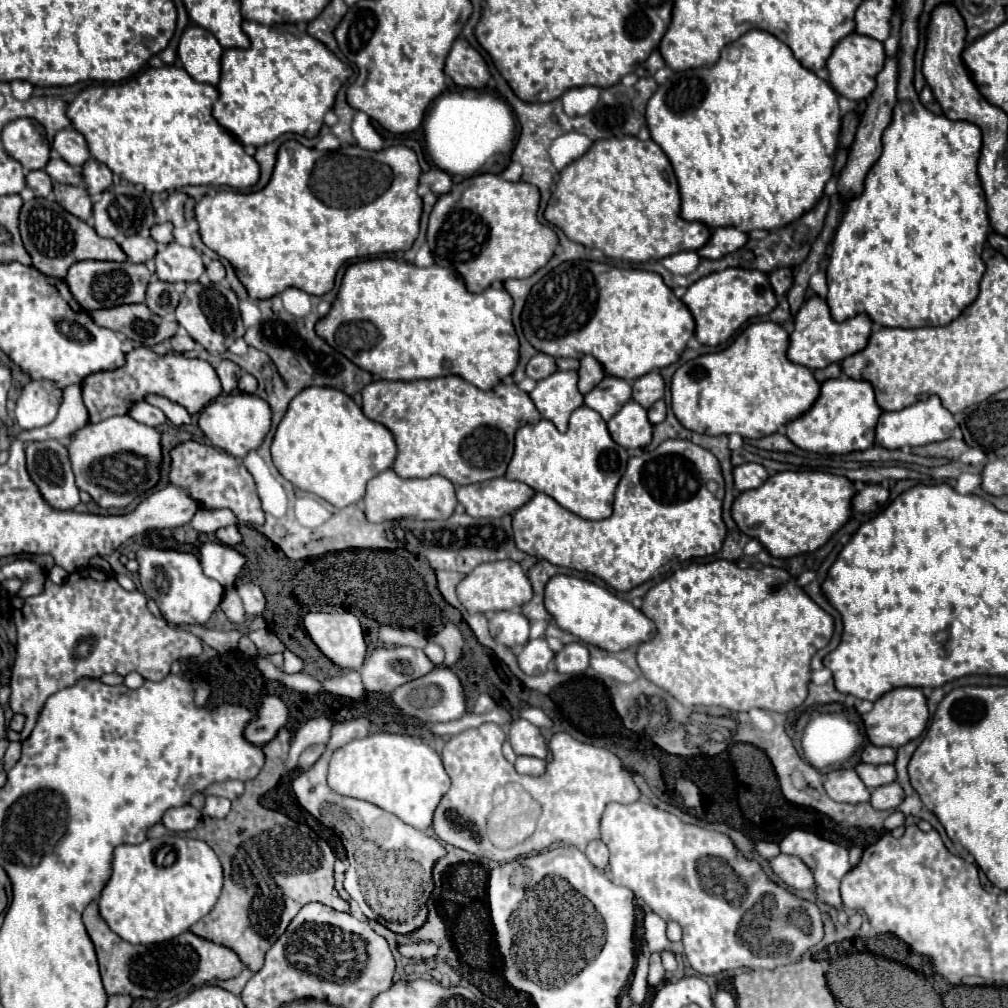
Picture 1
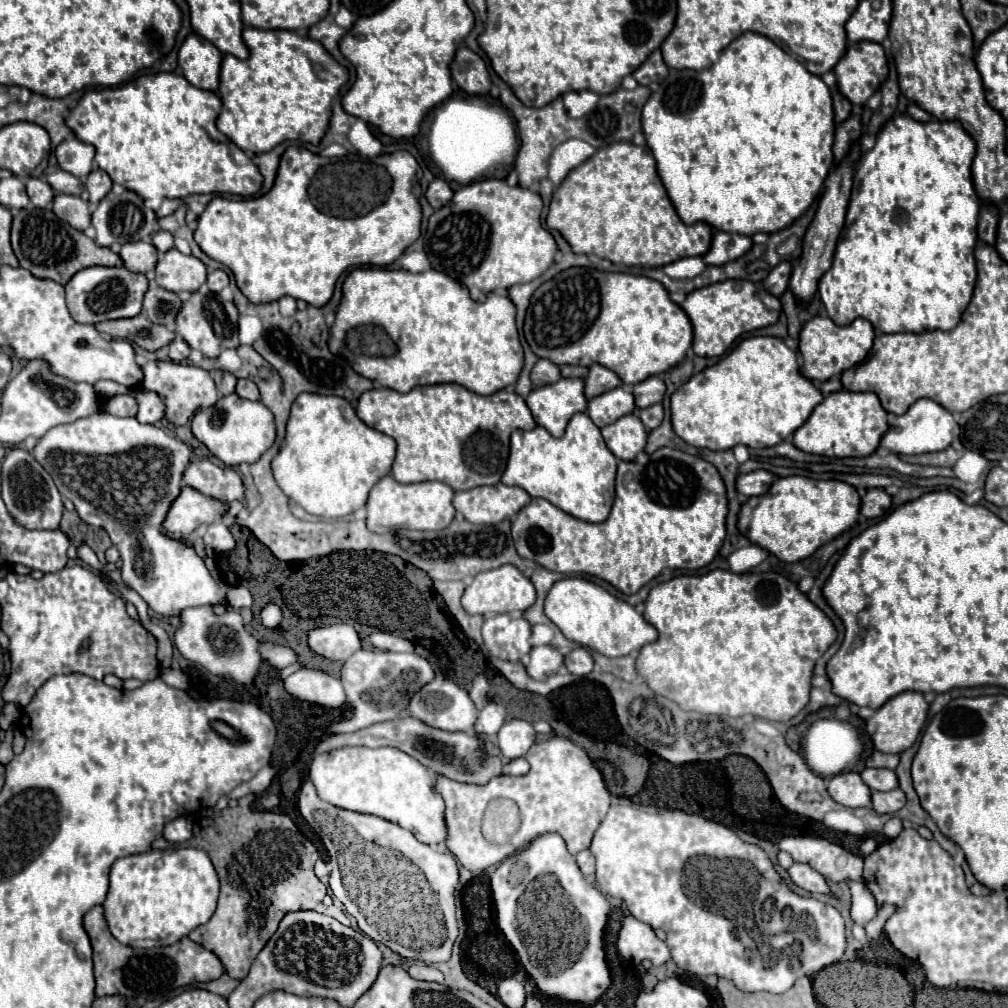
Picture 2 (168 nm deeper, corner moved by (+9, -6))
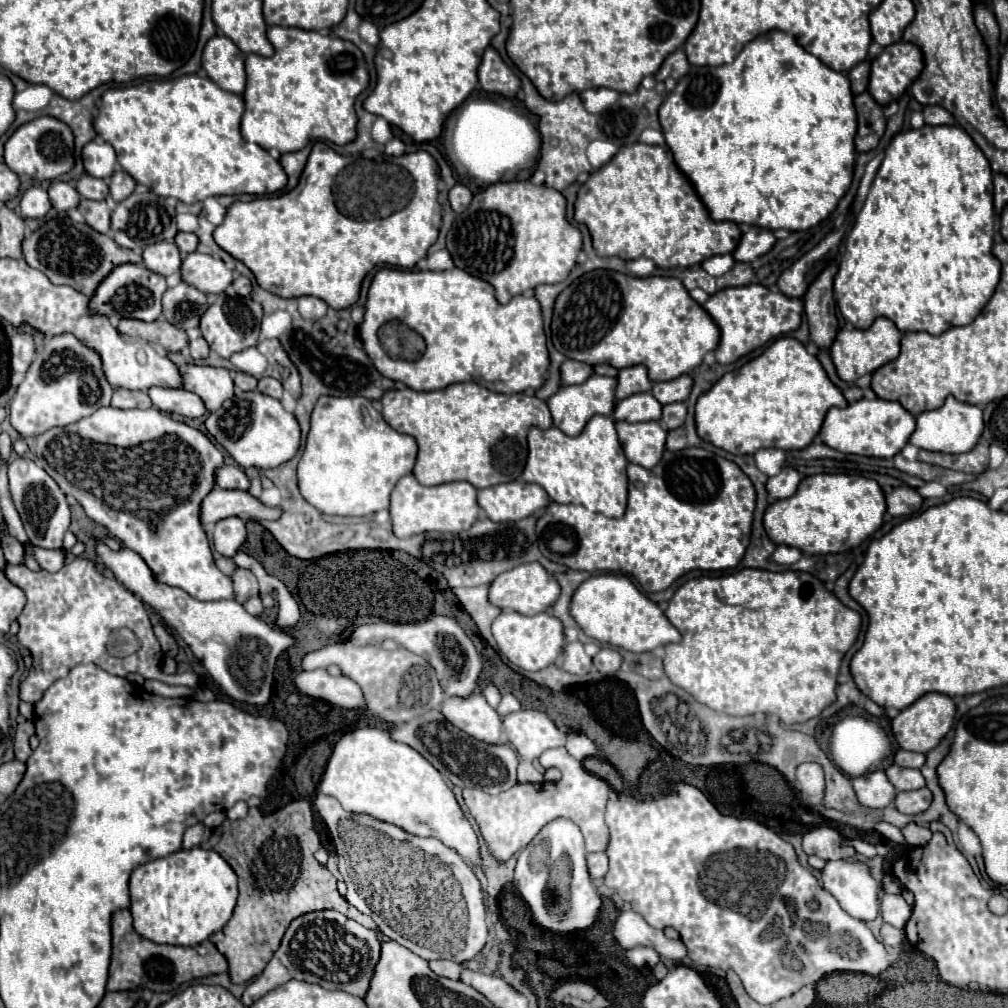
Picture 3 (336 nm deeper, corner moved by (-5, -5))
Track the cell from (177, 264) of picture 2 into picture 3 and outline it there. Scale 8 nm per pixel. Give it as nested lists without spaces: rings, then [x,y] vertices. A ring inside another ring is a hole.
[[[188,253],[182,259],[182,281],[196,287],[202,293],[222,293],[232,283],[232,271],[222,259],[204,253]]]

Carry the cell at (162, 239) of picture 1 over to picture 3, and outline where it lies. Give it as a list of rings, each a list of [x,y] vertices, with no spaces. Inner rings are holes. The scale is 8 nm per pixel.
[[[178,233],[176,235],[176,247],[182,251],[182,253],[192,253],[198,245],[198,237],[194,233]]]

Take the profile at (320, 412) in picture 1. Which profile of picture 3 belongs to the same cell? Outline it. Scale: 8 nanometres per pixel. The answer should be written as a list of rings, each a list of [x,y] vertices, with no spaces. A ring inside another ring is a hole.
[[[322,395],[310,417],[310,431],[306,437],[306,449],[298,461],[298,487],[302,497],[326,515],[372,515],[380,509],[388,509],[390,491],[396,481],[412,473],[416,461],[416,439],[394,431],[374,407],[372,401],[362,397],[330,397]]]

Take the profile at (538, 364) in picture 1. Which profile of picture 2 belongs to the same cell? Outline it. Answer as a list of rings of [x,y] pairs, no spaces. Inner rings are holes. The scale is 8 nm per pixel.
[[[538,360],[536,366],[532,368],[532,382],[534,382],[534,386],[554,384],[560,378],[562,378],[560,376],[560,368],[556,364],[552,364],[550,360]]]

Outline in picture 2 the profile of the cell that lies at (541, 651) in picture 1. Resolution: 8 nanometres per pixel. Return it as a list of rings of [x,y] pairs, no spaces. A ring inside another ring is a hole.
[[[536,646],[530,652],[530,662],[528,662],[528,674],[534,680],[544,680],[552,674],[556,674],[564,666],[564,656],[552,648],[552,646]]]

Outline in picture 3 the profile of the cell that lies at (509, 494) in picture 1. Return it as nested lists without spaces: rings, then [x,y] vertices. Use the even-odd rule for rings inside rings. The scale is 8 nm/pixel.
[[[524,481],[500,483],[478,491],[478,505],[492,521],[518,521],[548,505],[548,493],[540,485]]]

